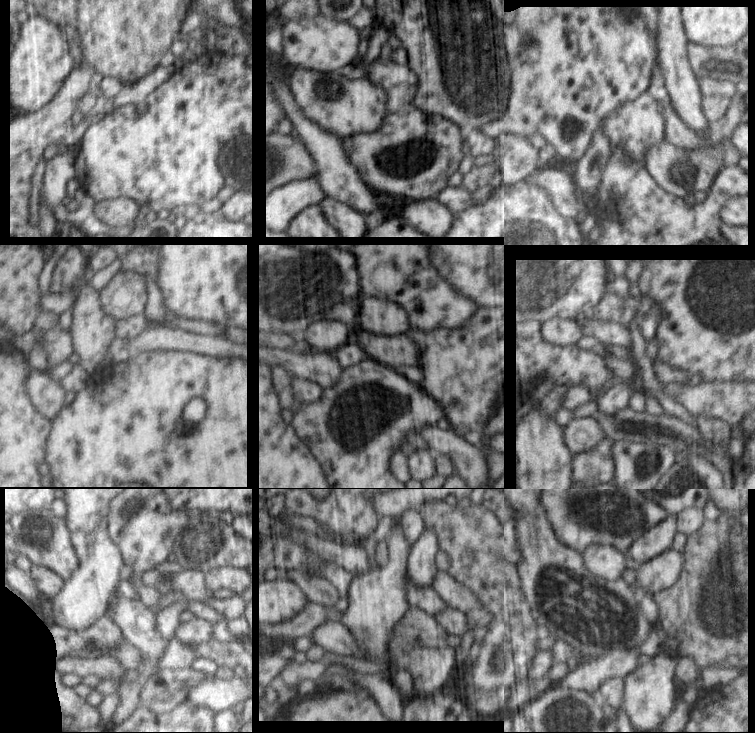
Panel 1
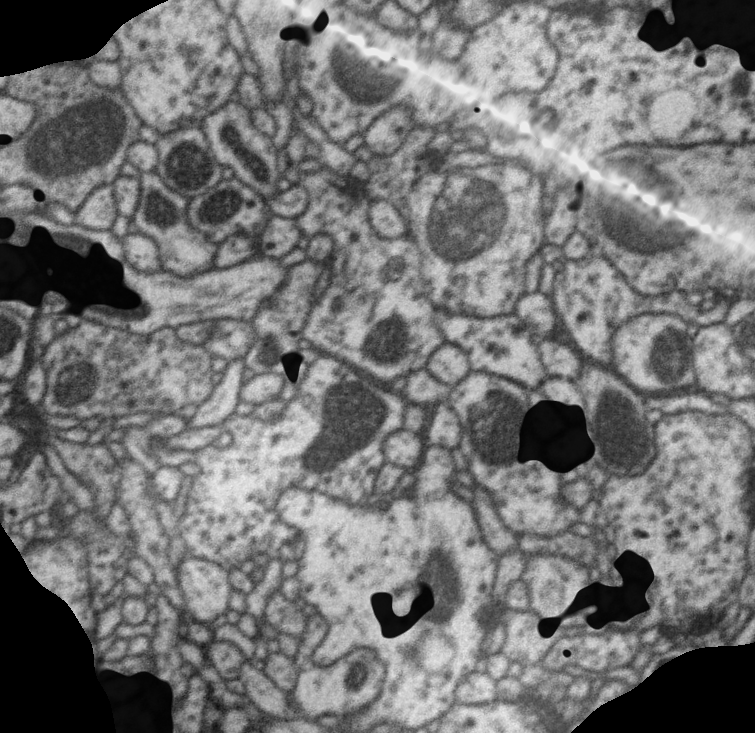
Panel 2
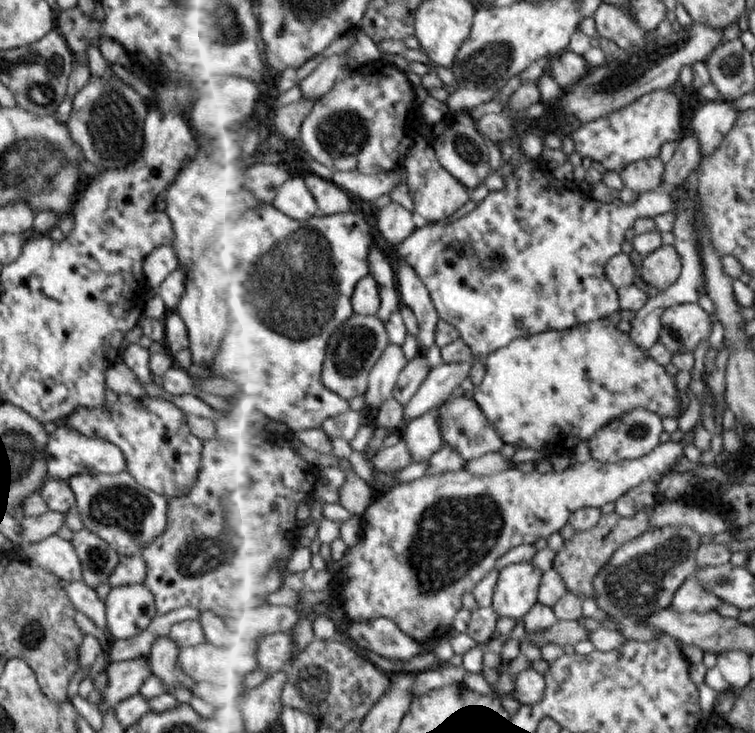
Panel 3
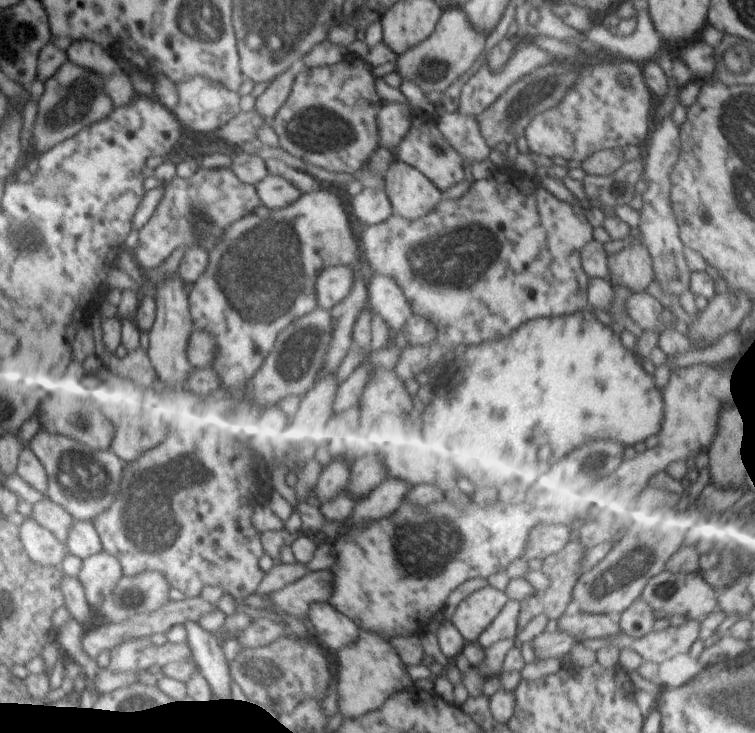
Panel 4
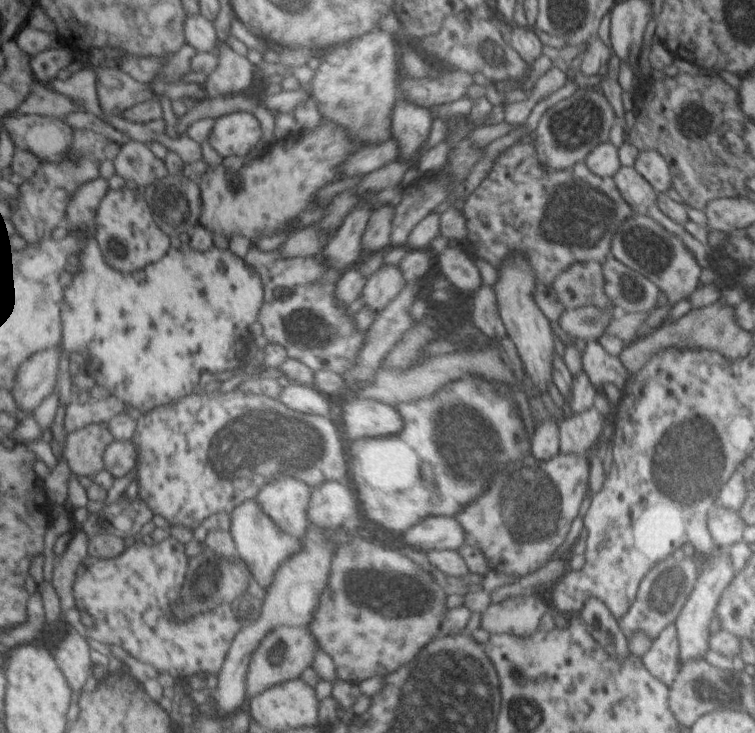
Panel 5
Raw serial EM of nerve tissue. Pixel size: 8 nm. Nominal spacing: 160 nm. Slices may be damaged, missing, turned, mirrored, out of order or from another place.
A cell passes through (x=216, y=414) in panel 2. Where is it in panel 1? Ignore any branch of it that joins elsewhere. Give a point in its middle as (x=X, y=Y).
(x=420, y=566)

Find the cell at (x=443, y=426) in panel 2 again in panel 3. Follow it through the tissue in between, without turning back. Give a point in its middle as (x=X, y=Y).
(x=414, y=295)

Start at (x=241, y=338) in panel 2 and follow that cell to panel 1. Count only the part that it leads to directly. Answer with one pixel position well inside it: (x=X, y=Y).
(x=467, y=459)

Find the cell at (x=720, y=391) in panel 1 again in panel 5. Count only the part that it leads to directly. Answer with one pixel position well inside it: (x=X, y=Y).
(x=713, y=327)

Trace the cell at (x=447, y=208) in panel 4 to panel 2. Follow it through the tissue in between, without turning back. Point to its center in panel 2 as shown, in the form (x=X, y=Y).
(x=496, y=436)

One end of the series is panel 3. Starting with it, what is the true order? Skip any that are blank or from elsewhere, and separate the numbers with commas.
3, 4, 5, 1, 2

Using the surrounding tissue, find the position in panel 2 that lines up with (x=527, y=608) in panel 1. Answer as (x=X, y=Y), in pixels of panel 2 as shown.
(x=109, y=326)

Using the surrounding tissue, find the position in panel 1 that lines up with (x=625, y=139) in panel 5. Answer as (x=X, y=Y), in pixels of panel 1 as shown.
(x=649, y=594)

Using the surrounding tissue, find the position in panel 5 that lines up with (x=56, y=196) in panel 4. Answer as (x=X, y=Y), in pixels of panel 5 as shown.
(x=663, y=519)

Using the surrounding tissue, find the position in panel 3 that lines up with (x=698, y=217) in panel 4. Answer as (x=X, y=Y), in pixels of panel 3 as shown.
(x=737, y=229)

